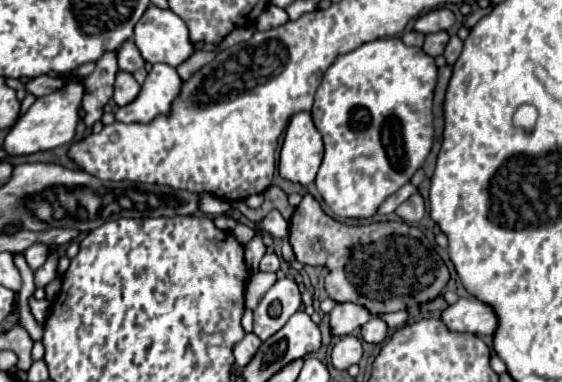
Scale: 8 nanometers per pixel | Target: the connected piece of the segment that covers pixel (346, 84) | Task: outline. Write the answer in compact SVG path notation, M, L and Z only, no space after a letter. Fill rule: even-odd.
M399 37L377 39L339 55L325 71L313 103L313 121L325 143L325 157L315 185L325 205L343 219L369 219L383 201L411 181L433 145L433 91L437 65L421 47L407 47Z

